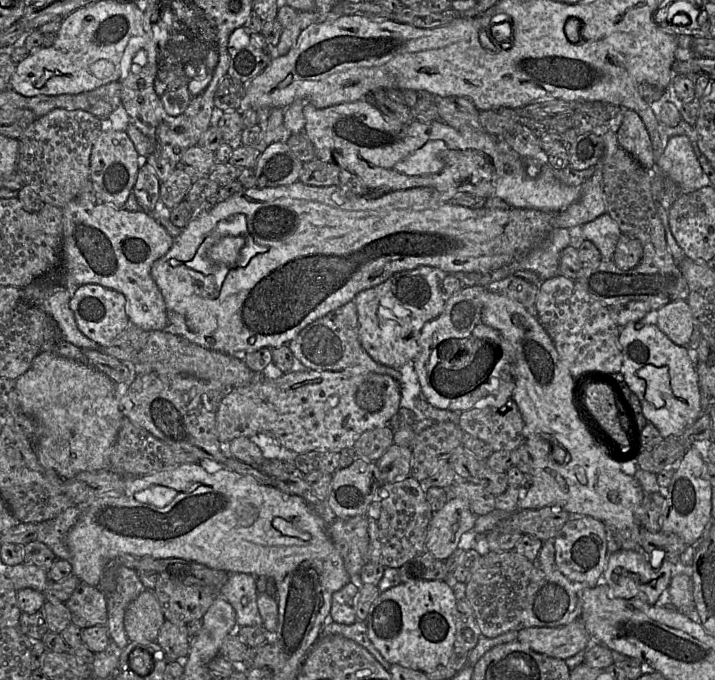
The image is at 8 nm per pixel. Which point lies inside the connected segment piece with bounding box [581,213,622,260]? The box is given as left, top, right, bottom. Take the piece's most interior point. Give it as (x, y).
(604, 232)

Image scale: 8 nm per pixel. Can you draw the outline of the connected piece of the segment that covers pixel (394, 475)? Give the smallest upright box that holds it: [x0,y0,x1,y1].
[375,443,412,483]

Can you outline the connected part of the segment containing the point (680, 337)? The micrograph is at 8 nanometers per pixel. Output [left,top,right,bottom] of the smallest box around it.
[656,300,694,346]

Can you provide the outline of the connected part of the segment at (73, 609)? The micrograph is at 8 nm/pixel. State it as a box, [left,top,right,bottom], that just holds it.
[65,581,107,629]

